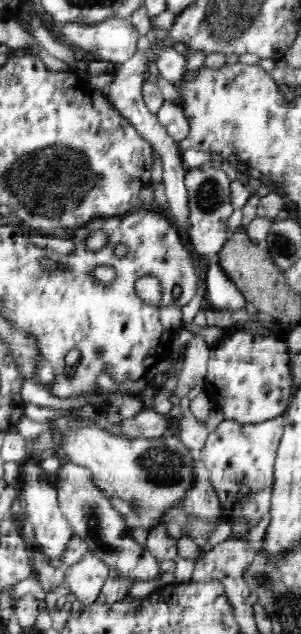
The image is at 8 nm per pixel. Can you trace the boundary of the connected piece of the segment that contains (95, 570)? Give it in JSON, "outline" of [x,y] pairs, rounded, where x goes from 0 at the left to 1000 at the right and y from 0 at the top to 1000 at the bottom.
{"outline":[[[289,869],[269,885],[209,896],[233,935],[282,956],[319,950],[342,920],[362,910],[362,899],[365,894],[302,869]]]}

